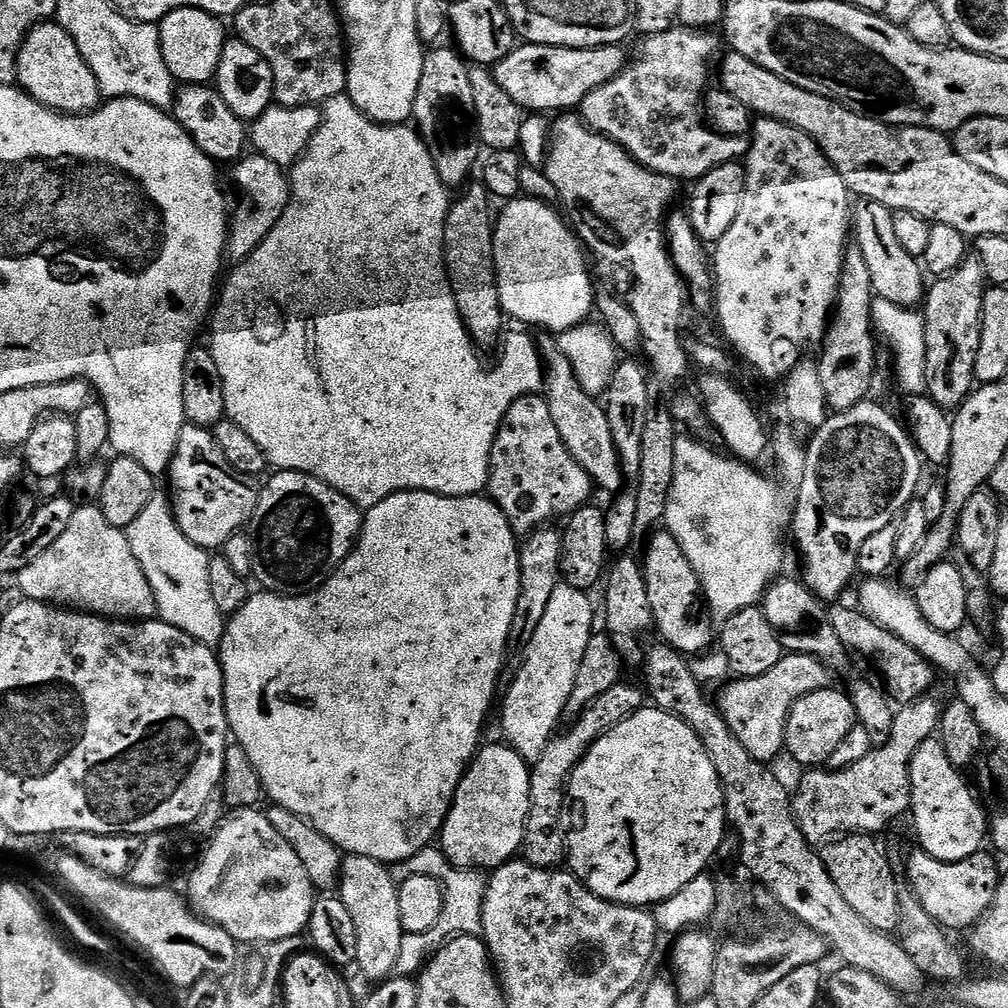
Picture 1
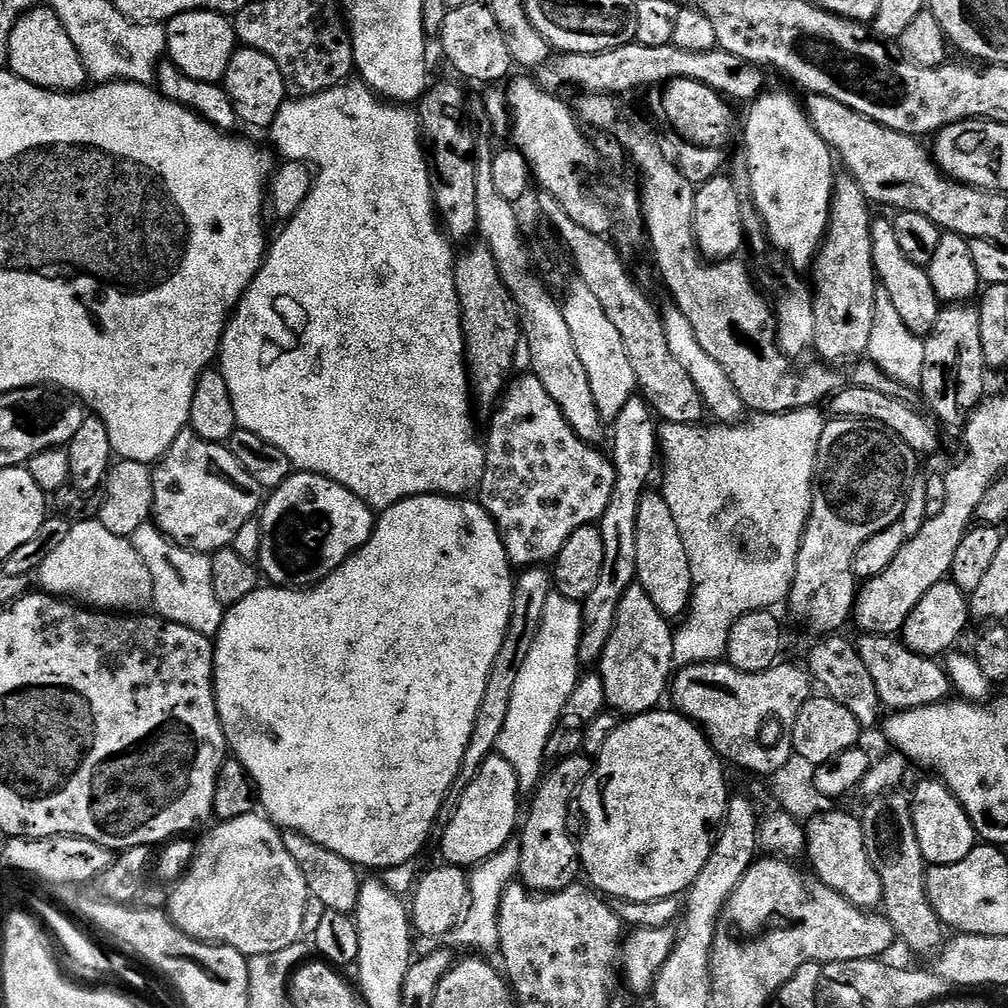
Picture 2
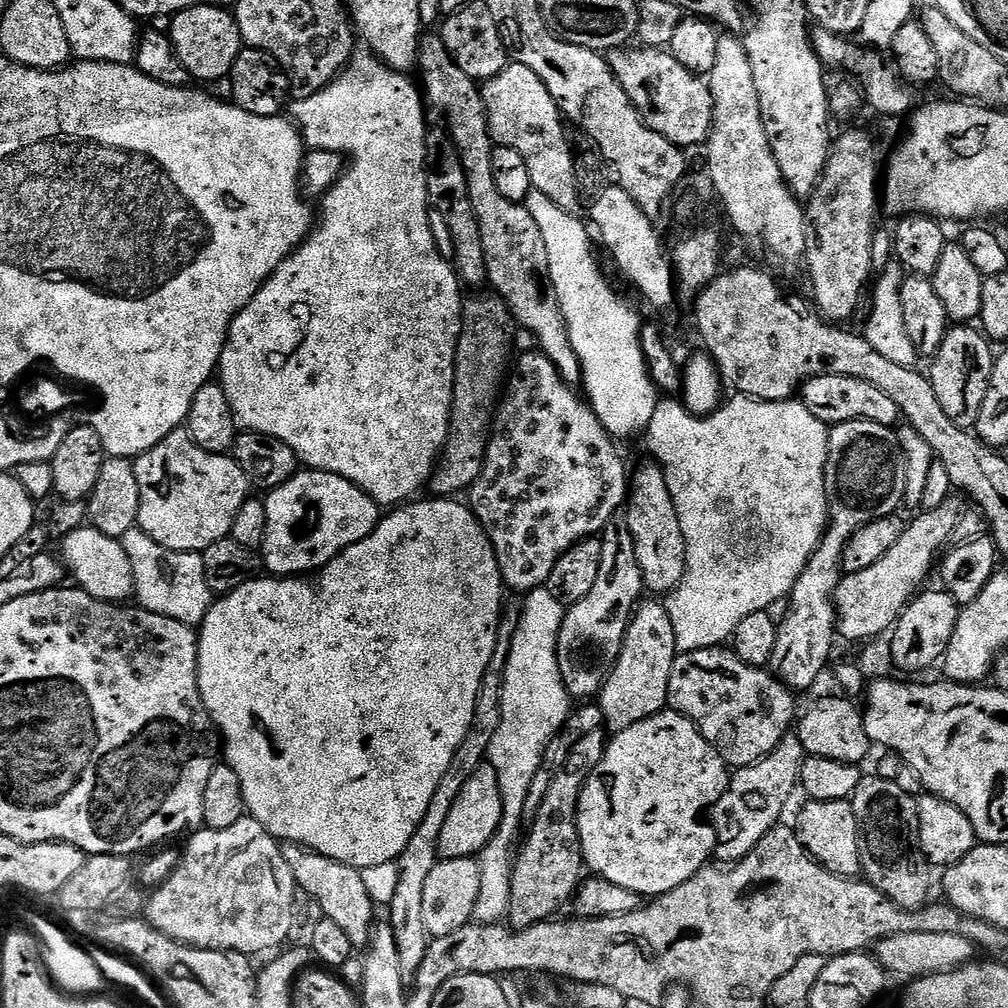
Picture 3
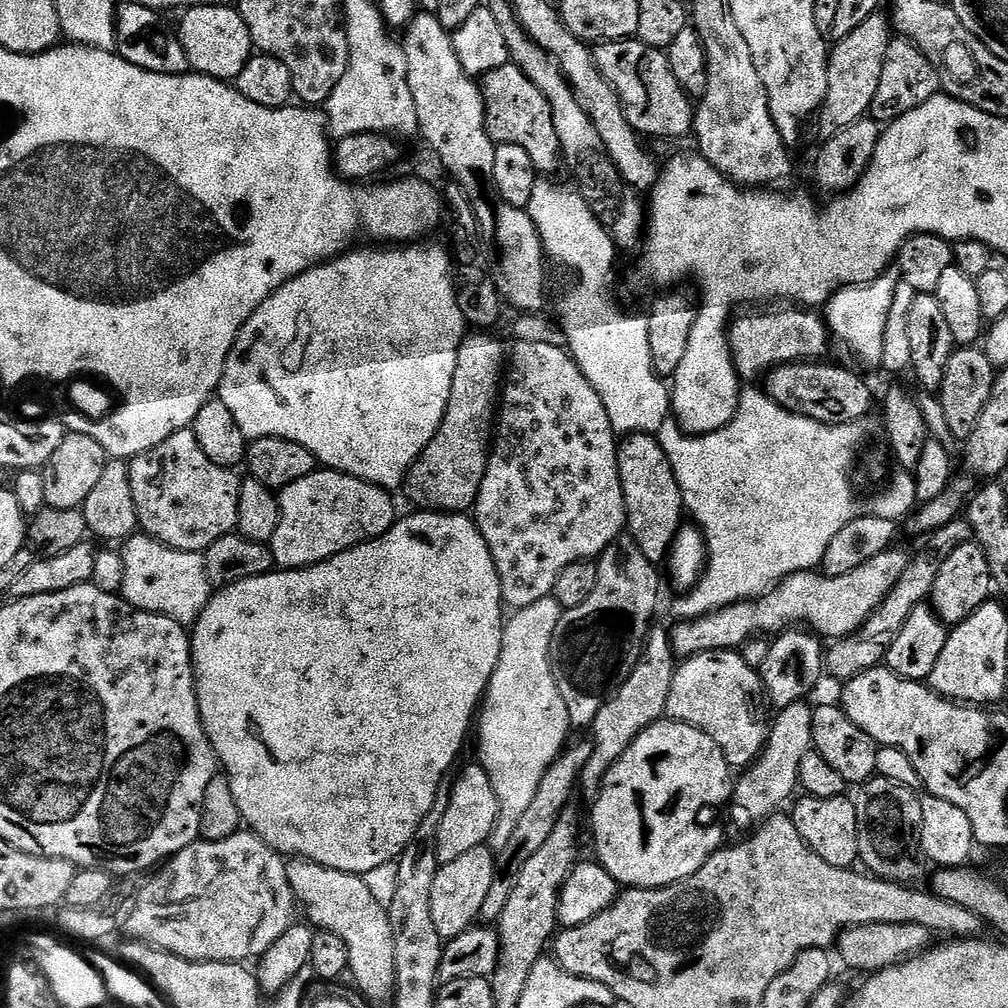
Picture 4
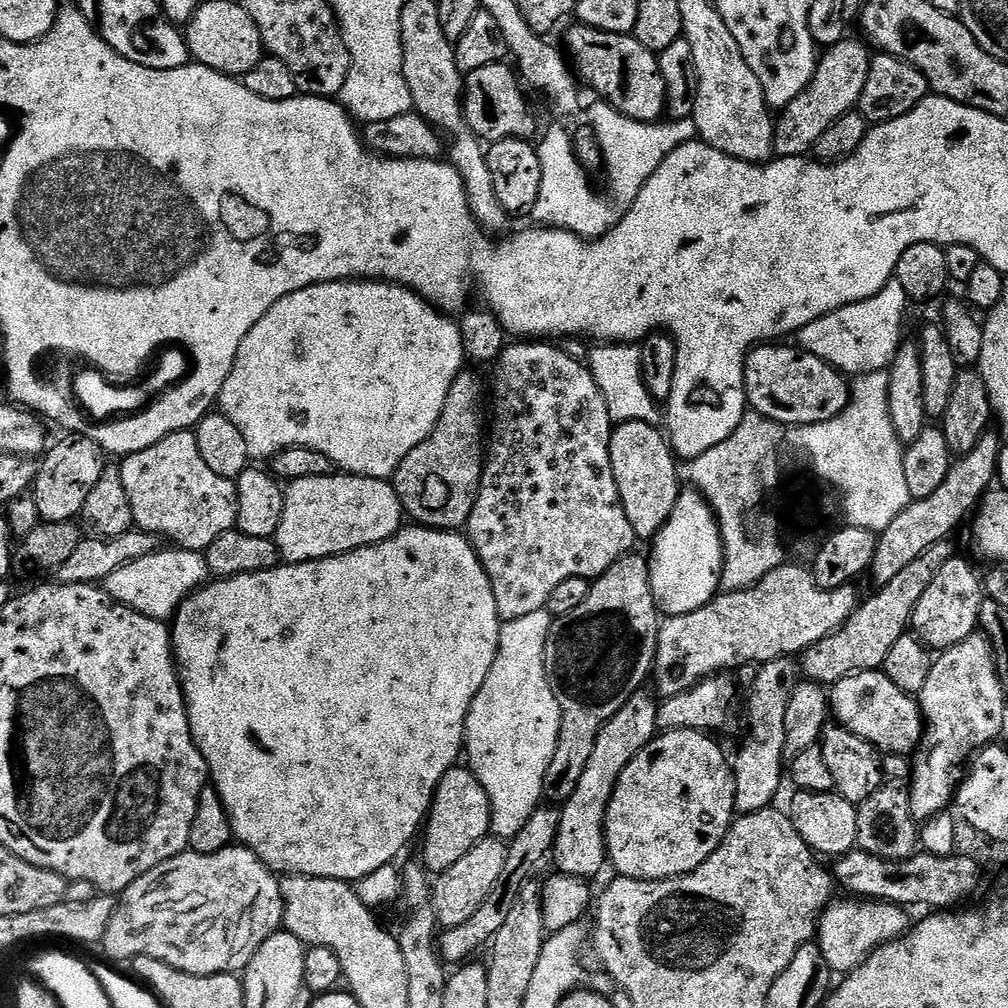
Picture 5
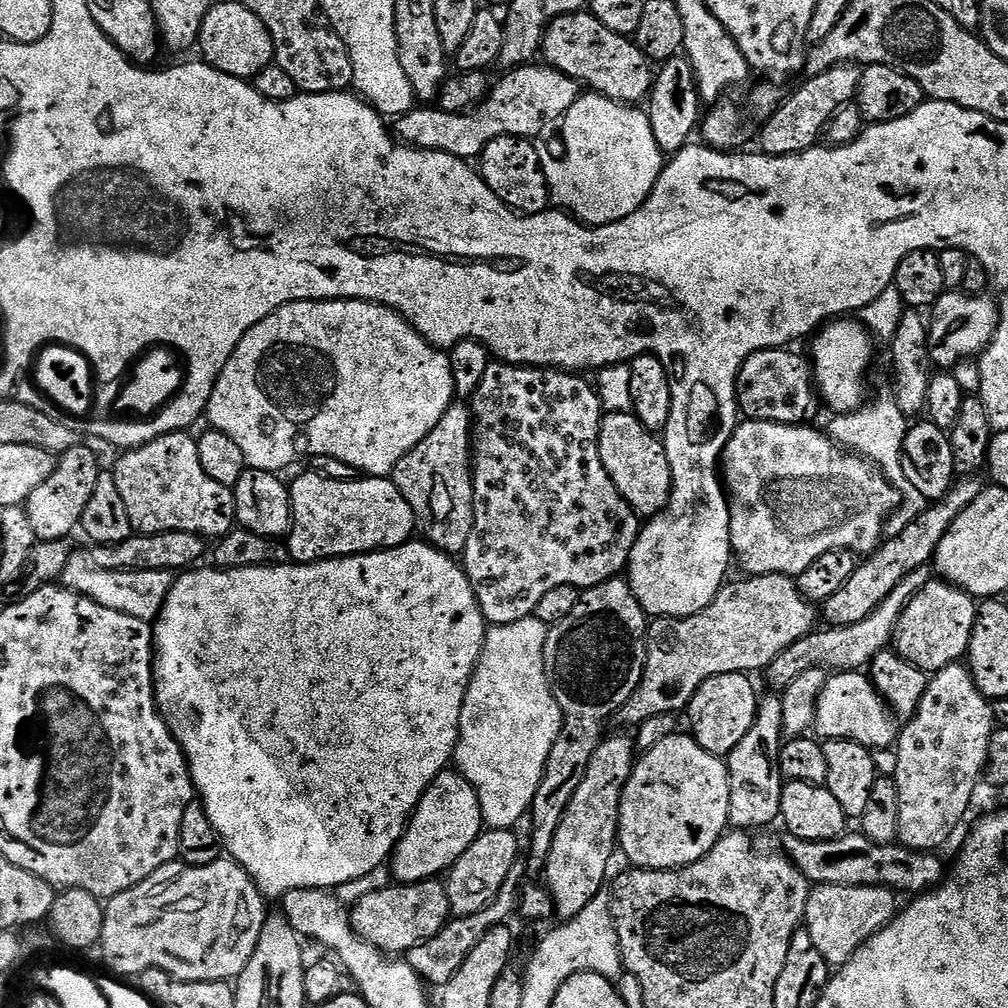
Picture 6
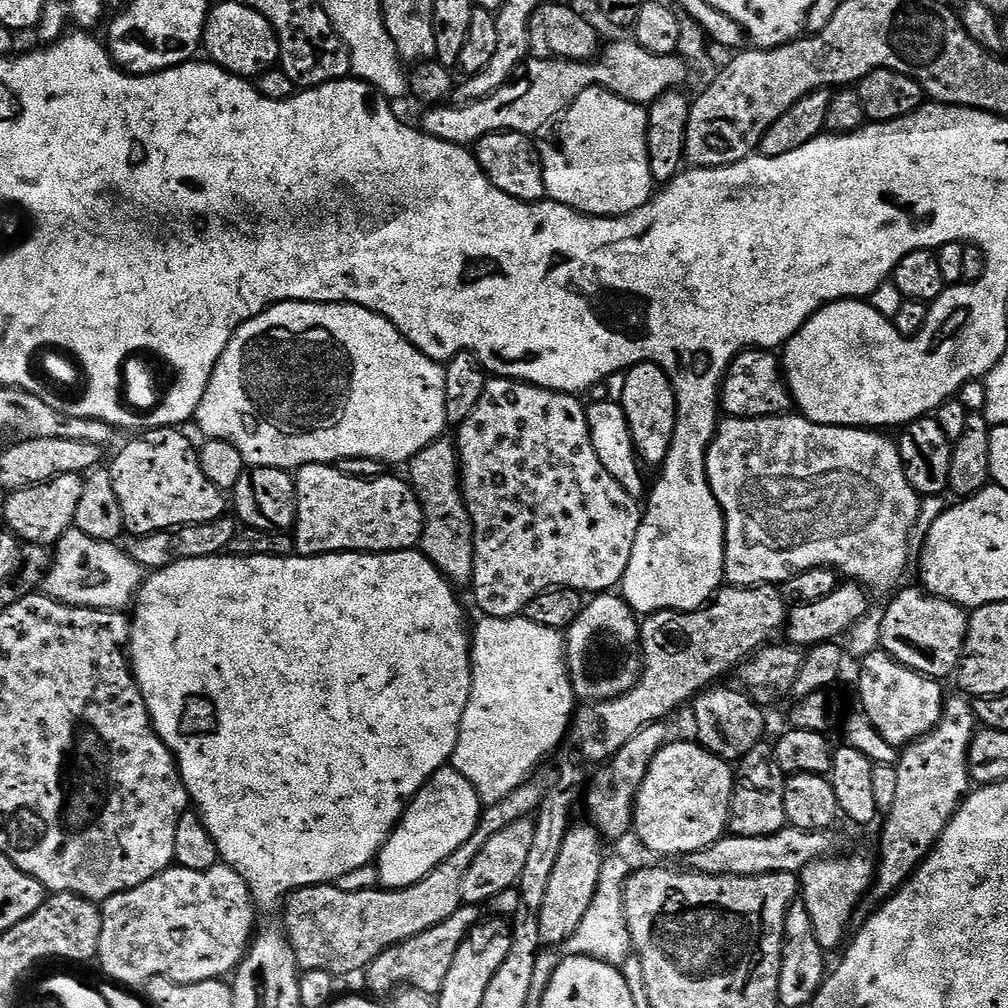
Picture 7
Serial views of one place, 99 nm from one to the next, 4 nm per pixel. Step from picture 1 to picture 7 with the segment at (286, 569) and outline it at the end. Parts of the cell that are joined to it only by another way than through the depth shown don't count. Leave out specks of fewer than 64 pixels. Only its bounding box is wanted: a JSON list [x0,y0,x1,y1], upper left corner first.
[296,464,424,556]

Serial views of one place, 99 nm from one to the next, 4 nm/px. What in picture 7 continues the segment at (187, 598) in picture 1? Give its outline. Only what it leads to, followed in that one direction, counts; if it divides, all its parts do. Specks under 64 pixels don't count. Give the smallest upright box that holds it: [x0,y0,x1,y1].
[42,526,146,610]

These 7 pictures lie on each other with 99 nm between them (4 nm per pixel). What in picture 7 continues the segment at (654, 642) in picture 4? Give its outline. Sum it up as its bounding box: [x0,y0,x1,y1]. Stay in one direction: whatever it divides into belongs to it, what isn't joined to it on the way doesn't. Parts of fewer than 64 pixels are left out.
[538,824,604,948]

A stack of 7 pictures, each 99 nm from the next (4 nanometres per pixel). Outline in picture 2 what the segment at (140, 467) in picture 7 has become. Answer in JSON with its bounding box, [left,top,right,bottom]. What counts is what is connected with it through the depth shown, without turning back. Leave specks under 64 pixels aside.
[150,430,262,554]

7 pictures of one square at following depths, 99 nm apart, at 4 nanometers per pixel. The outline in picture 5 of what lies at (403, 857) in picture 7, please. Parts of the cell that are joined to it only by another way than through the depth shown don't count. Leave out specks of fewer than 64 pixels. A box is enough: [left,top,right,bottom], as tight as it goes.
[422,766,491,874]

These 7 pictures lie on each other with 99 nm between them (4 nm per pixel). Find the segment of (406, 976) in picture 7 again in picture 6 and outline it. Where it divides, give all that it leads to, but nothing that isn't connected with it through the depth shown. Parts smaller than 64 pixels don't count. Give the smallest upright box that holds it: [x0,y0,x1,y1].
[406,862,526,985]

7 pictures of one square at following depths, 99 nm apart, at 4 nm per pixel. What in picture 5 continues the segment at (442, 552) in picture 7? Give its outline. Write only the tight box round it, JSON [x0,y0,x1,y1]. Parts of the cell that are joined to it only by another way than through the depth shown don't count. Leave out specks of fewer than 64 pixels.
[390,370,486,530]

